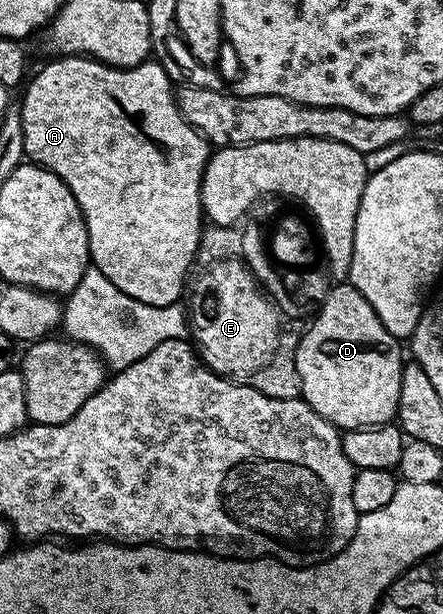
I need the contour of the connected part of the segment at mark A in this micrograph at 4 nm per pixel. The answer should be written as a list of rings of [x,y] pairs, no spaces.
[[[66,55],[53,58],[53,60],[53,63],[46,64],[33,79],[31,76],[27,80],[26,86],[23,88],[23,91],[25,90],[24,100],[18,104],[25,156],[39,167],[53,171],[68,186],[70,193],[74,193],[74,201],[78,201],[80,212],[84,214],[84,224],[88,230],[88,254],[91,266],[98,268],[114,285],[118,285],[118,289],[122,289],[122,293],[126,293],[146,305],[165,307],[177,302],[185,294],[186,276],[193,270],[197,260],[202,232],[200,186],[210,154],[208,140],[199,135],[182,117],[176,104],[173,80],[164,72],[160,63],[145,61],[137,67],[108,67],[105,63],[98,62],[97,59],[83,55]]]

